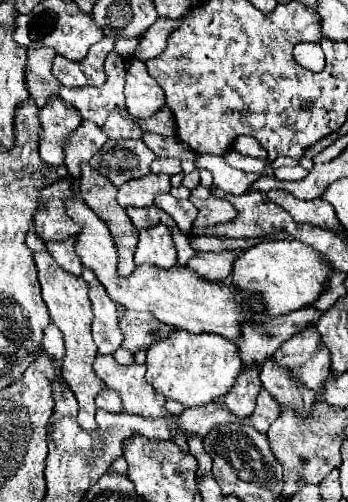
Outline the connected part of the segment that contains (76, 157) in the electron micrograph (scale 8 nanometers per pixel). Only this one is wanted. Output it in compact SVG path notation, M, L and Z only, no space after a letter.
M82 121L80 127L68 135L68 143L64 145L64 165L68 169L68 175L78 179L80 165L84 161L90 161L90 157L106 141L108 141L108 137L102 133L102 129L98 125L92 125L90 121Z

